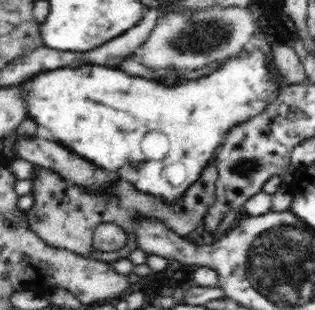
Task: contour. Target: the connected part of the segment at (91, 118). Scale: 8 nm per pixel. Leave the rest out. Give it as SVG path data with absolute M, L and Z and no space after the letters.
M252 50L252 52L238 54L235 59L228 60L228 62L217 66L212 71L208 72L207 74L203 74L202 76L194 79L194 80L186 80L186 82L178 82L178 84L160 84L160 82L152 82L152 80L146 80L146 78L140 78L140 76L128 76L126 72L120 72L120 70L110 70L111 67L105 67L104 65L80 65L79 67L74 66L68 66L64 68L58 68L58 70L52 69L51 71L46 71L44 74L38 73L36 75L36 78L32 78L32 80L28 80L26 84L22 84L24 86L24 90L26 90L26 111L40 126L44 126L44 128L48 128L52 134L54 134L54 138L56 138L57 142L60 142L64 147L70 148L72 151L74 151L77 155L80 155L82 157L85 157L88 161L91 161L92 163L96 164L98 167L102 167L106 170L109 170L110 172L116 172L120 178L123 178L124 180L131 181L131 183L134 185L136 190L139 190L141 193L148 193L148 195L152 195L155 197L161 197L164 201L166 201L166 204L172 205L173 202L179 201L181 199L181 196L184 196L184 193L196 182L201 175L201 172L204 170L205 165L209 163L209 160L212 160L214 157L216 157L217 150L220 148L221 144L223 143L223 140L225 139L225 136L227 135L232 128L235 128L236 126L240 126L240 124L244 124L244 122L250 122L254 116L260 116L262 112L265 111L265 108L281 93L281 87L284 85L282 84L282 80L284 80L284 77L281 75L279 69L274 64L274 57L273 57L273 64L267 59L267 54L262 52L262 50Z

